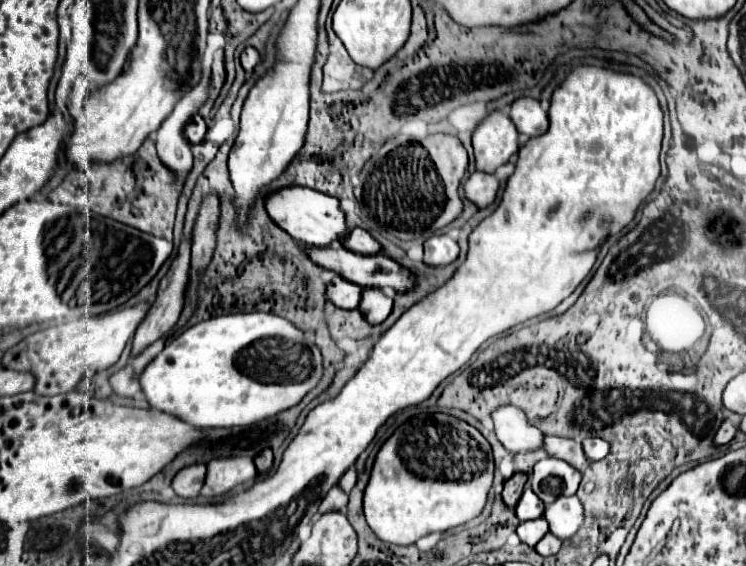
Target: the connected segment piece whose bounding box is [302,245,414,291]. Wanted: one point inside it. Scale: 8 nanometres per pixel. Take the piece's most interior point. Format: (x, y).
(365, 270)

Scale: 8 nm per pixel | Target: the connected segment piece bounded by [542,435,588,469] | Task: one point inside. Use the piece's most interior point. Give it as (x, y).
(571, 451)

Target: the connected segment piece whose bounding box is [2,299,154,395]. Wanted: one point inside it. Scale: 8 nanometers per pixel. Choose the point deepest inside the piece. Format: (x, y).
(59, 356)

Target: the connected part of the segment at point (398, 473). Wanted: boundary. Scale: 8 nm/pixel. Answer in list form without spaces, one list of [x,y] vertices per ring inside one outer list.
[[[420,413],[396,427],[380,447],[364,491],[364,515],[382,541],[412,545],[424,535],[476,519],[492,479],[492,449],[476,427],[448,413]]]

